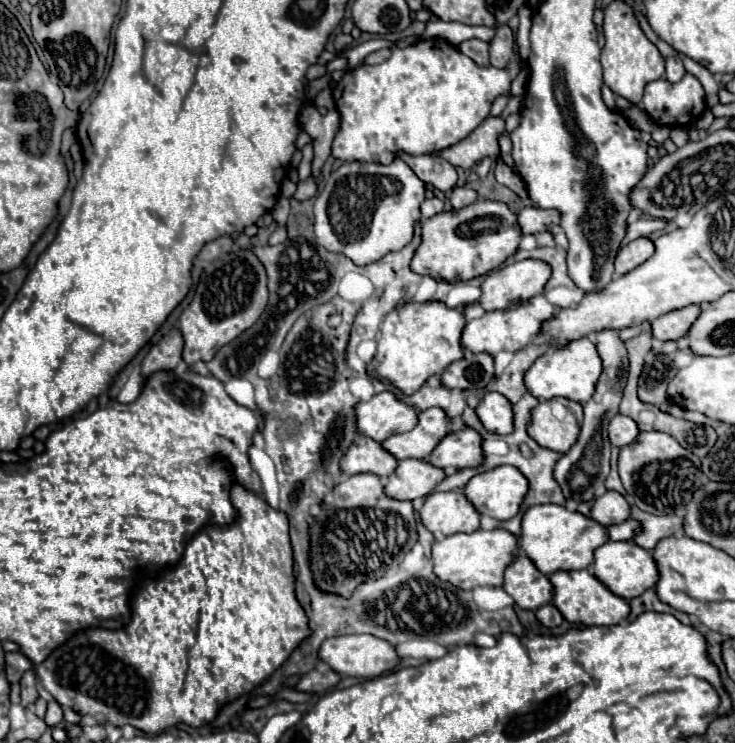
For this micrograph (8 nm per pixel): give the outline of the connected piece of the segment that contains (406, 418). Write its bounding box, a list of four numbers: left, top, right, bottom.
[355,390,417,442]

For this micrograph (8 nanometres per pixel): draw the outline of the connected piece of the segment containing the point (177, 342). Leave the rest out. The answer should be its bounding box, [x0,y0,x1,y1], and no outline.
[141,328,183,374]

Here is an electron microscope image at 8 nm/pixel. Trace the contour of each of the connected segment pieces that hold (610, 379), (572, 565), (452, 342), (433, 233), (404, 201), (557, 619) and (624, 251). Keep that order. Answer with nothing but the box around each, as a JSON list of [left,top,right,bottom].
[[553,330,629,504],[517,504,607,576],[371,302,463,396],[411,200,521,282],[315,158,425,264],[535,604,563,628],[615,238,653,276]]

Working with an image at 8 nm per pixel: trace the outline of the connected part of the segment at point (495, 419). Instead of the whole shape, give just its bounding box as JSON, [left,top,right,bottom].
[475,392,513,434]

